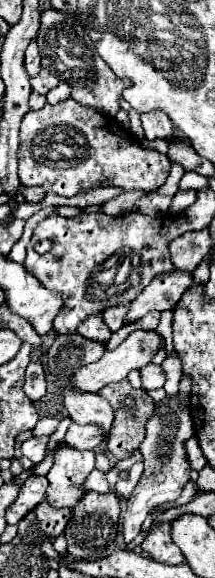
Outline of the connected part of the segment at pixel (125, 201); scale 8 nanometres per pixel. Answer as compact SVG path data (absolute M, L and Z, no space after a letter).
M125 191L125 193L117 195L115 199L103 203L103 205L101 205L101 213L111 213L111 215L127 213L127 211L133 209L135 201L137 201L139 197L143 197L143 195L145 195L145 193L141 193L141 191Z

